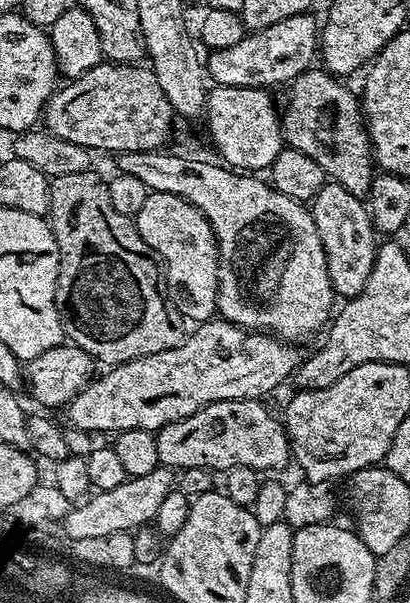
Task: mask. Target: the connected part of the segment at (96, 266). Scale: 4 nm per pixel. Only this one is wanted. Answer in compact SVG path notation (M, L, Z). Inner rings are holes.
M91 170L81 172L80 174L64 174L63 176L55 176L50 180L50 210L48 213L48 223L56 238L56 246L60 254L60 262L58 263L58 281L56 282L56 310L58 317L62 323L63 337L69 343L75 344L77 348L83 348L89 356L94 357L95 361L106 363L106 366L115 364L127 364L136 358L144 358L152 354L160 354L164 350L172 350L176 346L180 346L182 341L188 335L187 325L184 323L184 317L178 310L178 305L168 295L168 289L164 283L163 273L160 271L160 261L154 255L152 249L144 242L144 238L140 238L138 233L138 225L133 219L124 214L120 214L113 208L110 201L110 190L105 179L101 180L96 174L97 171Z

